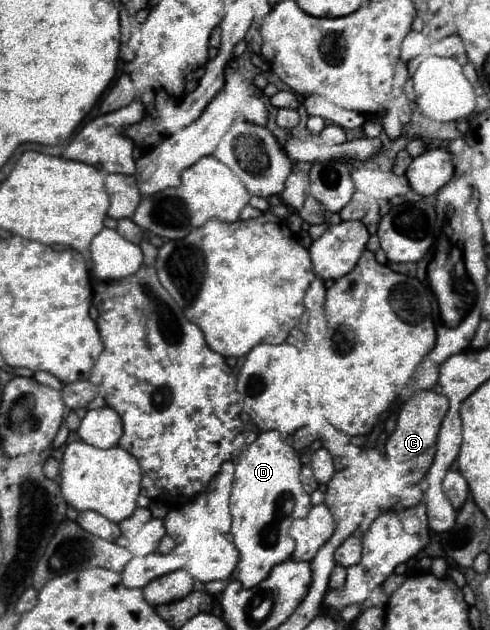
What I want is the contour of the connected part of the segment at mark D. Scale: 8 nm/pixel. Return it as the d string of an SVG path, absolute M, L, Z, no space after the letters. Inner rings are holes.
M277 431L261 433L235 465L231 491L231 533L233 543L241 553L241 561L233 571L233 579L243 587L259 585L277 563L293 555L295 541L287 533L289 525L293 519L305 517L311 511L311 499L301 485L299 471L301 461L297 451L287 445Z

